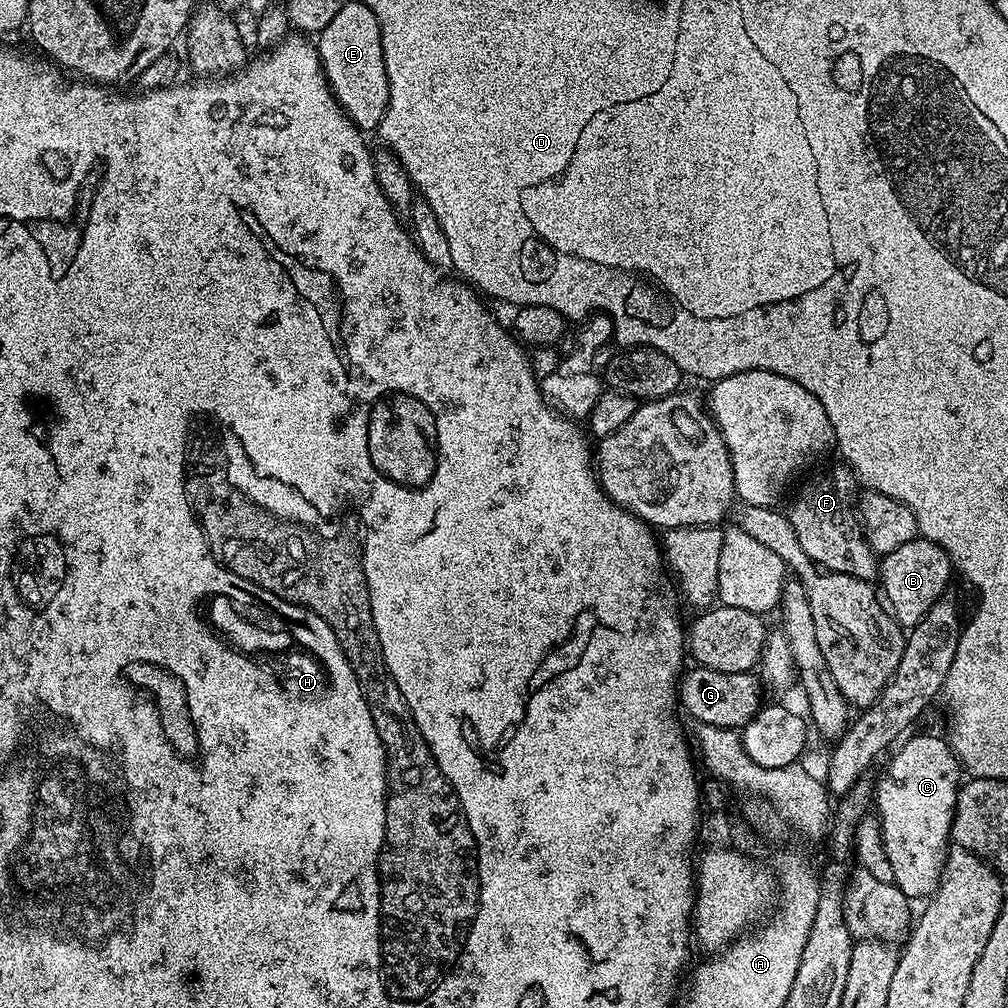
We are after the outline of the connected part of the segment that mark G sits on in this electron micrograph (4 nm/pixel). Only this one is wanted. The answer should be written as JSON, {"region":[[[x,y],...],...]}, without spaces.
{"region":[[[699,666],[687,669],[678,682],[678,702],[694,718],[693,721],[710,726],[720,726],[722,729],[742,730],[748,724],[750,718],[757,714],[762,707],[760,701],[761,681],[755,673],[714,671]]]}

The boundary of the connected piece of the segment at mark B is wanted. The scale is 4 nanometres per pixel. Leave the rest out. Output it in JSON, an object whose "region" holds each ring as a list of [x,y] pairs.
{"region":[[[923,538],[906,542],[906,546],[898,546],[898,550],[887,553],[878,564],[878,584],[883,599],[905,630],[913,628],[928,613],[930,606],[934,606],[934,602],[947,593],[944,591],[948,588],[951,576],[954,576],[954,569],[946,550],[940,544]]]}

